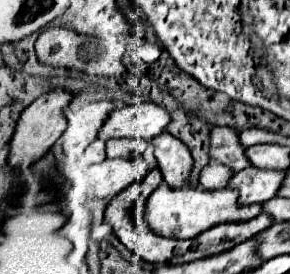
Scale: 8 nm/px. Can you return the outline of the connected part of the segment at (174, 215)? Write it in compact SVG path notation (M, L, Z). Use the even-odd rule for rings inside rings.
M161 185L159 189L155 189L151 199L147 199L147 223L151 225L151 229L163 237L175 237L175 239L195 239L199 233L219 223L249 221L257 217L261 211L263 211L261 203L239 205L239 191L231 187L207 191L203 187L171 189L167 185Z

